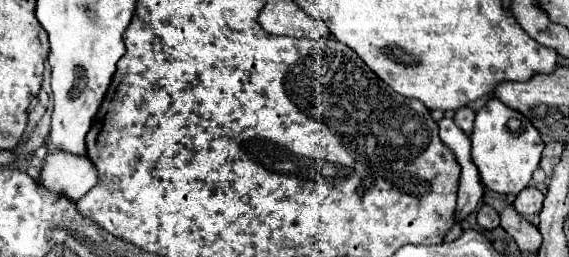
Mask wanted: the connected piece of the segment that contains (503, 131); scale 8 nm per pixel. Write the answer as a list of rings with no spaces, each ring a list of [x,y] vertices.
[[[497,96],[489,98],[489,102],[477,112],[471,144],[471,156],[479,168],[481,182],[499,194],[519,194],[531,182],[545,148],[537,128],[533,128],[521,112],[505,106]]]

